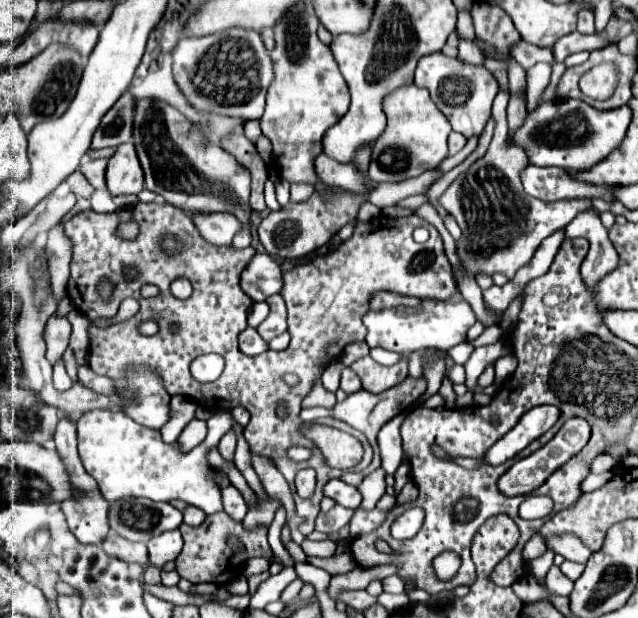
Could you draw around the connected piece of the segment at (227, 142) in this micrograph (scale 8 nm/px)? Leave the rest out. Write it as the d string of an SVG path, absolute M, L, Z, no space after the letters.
M231 134L231 136L221 140L221 146L229 154L233 154L239 164L249 168L251 178L253 178L251 208L253 208L253 212L263 212L267 208L265 200L263 200L263 184L269 178L269 172L267 172L267 166L263 162L263 158L259 156L255 144L249 142L249 138L245 134Z

